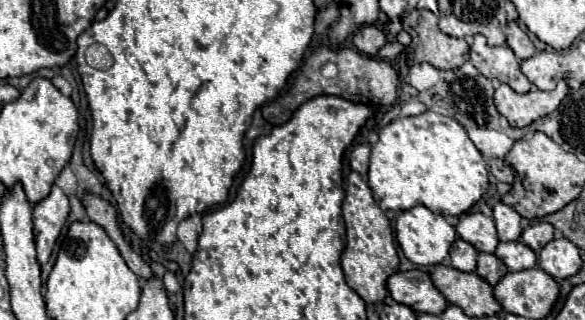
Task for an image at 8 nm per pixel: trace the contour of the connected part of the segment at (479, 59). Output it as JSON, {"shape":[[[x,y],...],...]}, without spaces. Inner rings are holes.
{"shape":[[[477,34],[471,46],[471,62],[485,78],[497,78],[503,84],[509,84],[517,94],[531,90],[531,82],[521,72],[521,60],[513,54],[509,46],[487,46],[485,36]]]}

